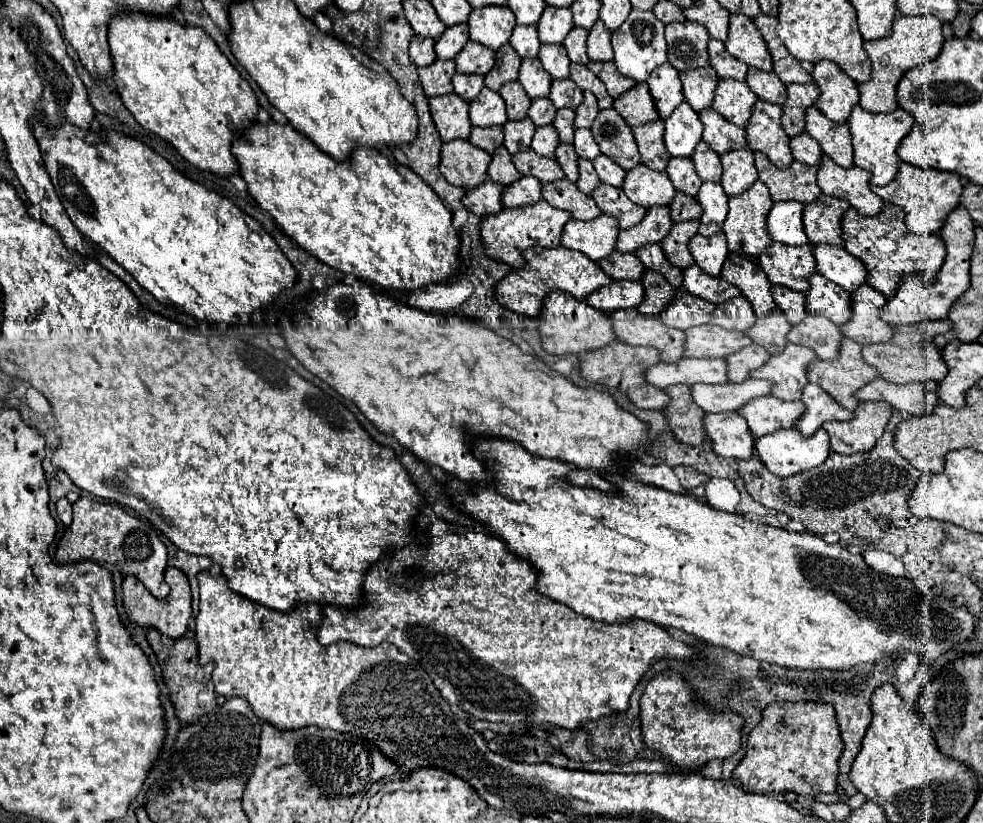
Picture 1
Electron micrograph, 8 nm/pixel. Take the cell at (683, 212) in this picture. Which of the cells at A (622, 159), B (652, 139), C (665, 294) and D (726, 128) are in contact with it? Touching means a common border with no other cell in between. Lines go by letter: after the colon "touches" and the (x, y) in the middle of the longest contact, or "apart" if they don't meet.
A: apart
B: apart
C: apart
D: apart

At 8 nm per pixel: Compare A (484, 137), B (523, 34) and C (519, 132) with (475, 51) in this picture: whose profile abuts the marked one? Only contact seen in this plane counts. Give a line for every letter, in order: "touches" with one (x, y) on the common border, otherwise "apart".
A: apart
B: apart
C: apart

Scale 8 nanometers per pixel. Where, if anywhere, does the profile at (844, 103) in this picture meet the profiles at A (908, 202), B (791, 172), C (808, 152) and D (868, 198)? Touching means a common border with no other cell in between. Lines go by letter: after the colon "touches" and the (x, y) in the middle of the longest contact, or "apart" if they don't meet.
A: apart
B: apart
C: apart
D: apart

